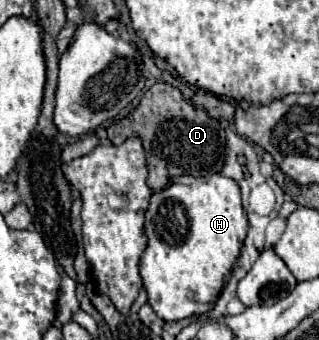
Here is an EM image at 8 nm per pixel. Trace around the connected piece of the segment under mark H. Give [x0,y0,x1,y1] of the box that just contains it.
[139,174,249,322]

